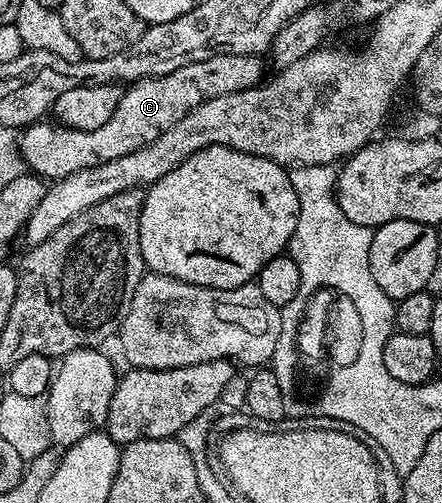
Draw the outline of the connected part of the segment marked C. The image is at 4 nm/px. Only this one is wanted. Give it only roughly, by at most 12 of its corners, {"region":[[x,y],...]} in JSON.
{"region":[[215,55],[139,79],[114,117],[18,135],[45,181],[118,161],[174,121],[265,78],[258,55]]}

